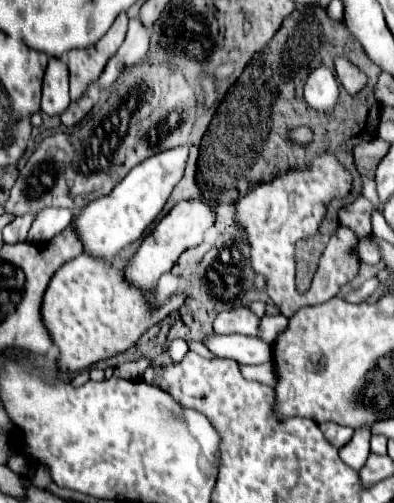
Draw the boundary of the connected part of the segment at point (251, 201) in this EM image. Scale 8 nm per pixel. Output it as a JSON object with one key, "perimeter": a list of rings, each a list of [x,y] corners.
{"perimeter":[[[319,154],[309,168],[293,168],[283,176],[275,176],[271,182],[259,184],[249,190],[237,204],[237,224],[245,226],[245,232],[251,242],[251,262],[253,270],[267,278],[267,292],[277,304],[283,316],[291,318],[299,308],[323,304],[337,296],[341,286],[351,284],[359,274],[361,260],[355,258],[355,274],[323,274],[311,284],[307,294],[295,292],[295,244],[299,240],[311,238],[317,234],[321,222],[327,214],[327,204],[335,198],[345,200],[353,188],[351,172],[333,156]]]}

